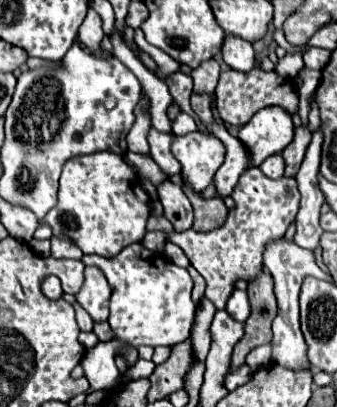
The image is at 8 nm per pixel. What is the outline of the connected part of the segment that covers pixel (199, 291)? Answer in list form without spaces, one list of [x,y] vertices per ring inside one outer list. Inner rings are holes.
[[[188,265],[188,271],[190,271],[190,275],[192,275],[192,279],[194,279],[194,289],[192,289],[192,299],[194,299],[194,303],[196,305],[200,305],[200,301],[202,301],[202,297],[204,297],[206,283],[205,280],[202,279],[202,275],[192,267],[192,265]]]

